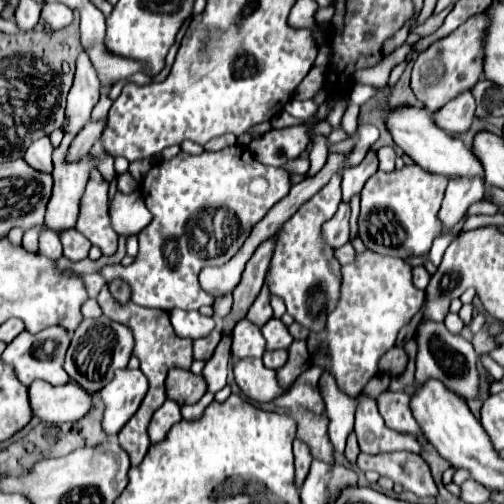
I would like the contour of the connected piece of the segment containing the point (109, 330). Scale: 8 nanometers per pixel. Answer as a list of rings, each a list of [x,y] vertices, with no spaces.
[[[100,316],[94,320],[82,320],[80,326],[72,334],[72,344],[66,352],[64,368],[74,382],[78,382],[84,390],[94,392],[106,386],[114,378],[114,372],[118,368],[128,366],[132,348],[134,348],[134,338],[128,326],[114,322],[108,316]]]

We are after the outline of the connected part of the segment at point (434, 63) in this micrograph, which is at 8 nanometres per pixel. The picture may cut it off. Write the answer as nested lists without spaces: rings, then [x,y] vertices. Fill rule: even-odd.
[[[478,14],[468,18],[460,28],[442,40],[436,40],[428,50],[424,50],[414,60],[412,70],[412,90],[416,98],[426,106],[430,114],[436,114],[446,102],[458,94],[470,90],[482,76],[482,38],[486,34],[486,16]]]

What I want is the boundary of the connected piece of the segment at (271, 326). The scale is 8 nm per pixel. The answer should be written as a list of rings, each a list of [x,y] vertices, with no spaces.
[[[272,318],[270,322],[266,322],[264,326],[262,326],[262,334],[264,334],[264,338],[266,338],[266,350],[278,350],[278,348],[288,348],[290,344],[292,344],[292,336],[290,336],[290,332],[288,332],[288,328],[280,322],[280,320],[276,320],[276,318]]]

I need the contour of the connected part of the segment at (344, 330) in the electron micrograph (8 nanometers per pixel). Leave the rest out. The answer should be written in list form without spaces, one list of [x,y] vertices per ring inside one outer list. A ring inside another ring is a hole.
[[[366,250],[358,254],[352,264],[342,266],[342,290],[340,302],[332,314],[328,314],[326,330],[312,332],[308,338],[308,350],[312,362],[330,372],[338,388],[348,396],[356,396],[366,382],[378,374],[378,360],[396,342],[396,334],[412,320],[424,302],[424,292],[412,286],[412,268],[392,256],[380,256]],[[326,342],[330,346],[328,356],[314,356],[314,348]]]

